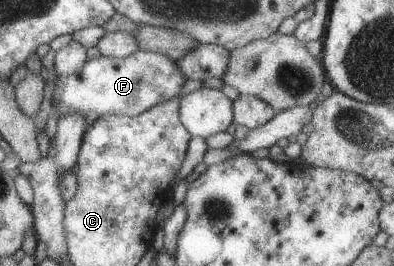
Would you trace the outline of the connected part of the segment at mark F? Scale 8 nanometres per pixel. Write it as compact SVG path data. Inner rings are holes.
M138 51L126 58L98 56L86 60L76 74L57 75L51 96L51 108L58 116L94 112L96 116L120 114L136 116L161 102L179 98L186 81L176 62L160 52Z

